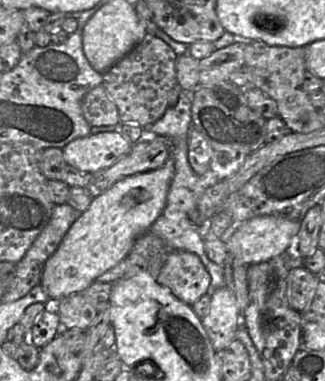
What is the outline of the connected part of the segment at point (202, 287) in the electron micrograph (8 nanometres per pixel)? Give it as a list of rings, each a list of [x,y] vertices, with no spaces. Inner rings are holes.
[[[172,251],[160,270],[157,282],[190,306],[201,296],[213,292],[209,272],[201,259],[188,251]]]

